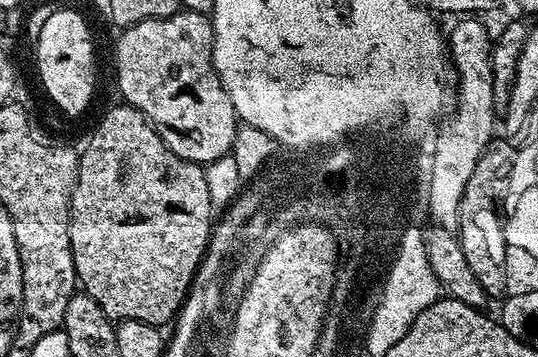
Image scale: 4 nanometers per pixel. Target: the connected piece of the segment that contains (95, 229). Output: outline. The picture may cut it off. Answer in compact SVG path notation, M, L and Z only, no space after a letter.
M119 103L113 109L108 109L104 113L104 118L96 125L96 130L92 133L92 138L88 141L84 153L79 154L76 167L76 186L72 192L72 211L68 218L68 230L70 231L70 247L72 248L72 258L76 268L76 280L79 288L88 293L96 302L98 307L110 319L121 321L141 321L150 323L157 327L164 327L164 324L171 322L180 312L184 298L188 296L188 289L191 281L203 259L204 251L207 247L208 238L212 233L214 224L214 210L210 203L210 190L206 187L206 175L204 165L182 159L166 147L166 143L156 134L156 127L148 120L144 114L140 113L134 106L127 103Z

